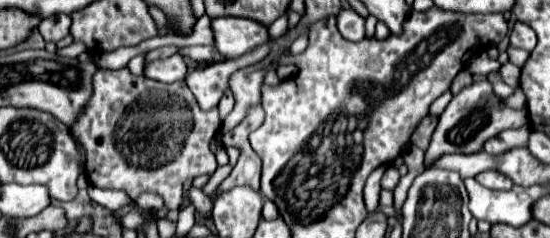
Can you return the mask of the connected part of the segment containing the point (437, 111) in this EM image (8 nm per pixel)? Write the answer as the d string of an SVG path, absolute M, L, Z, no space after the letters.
M451 91L443 93L439 99L435 99L435 101L431 103L431 107L429 107L429 113L431 113L431 115L441 115L441 113L443 113L443 109L447 107L447 103L451 101L451 97L453 97L453 95L451 95Z

